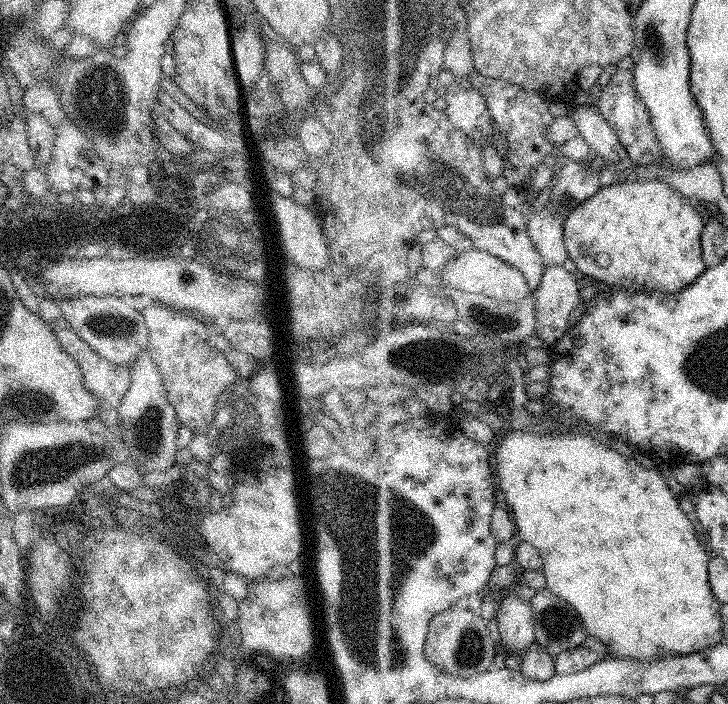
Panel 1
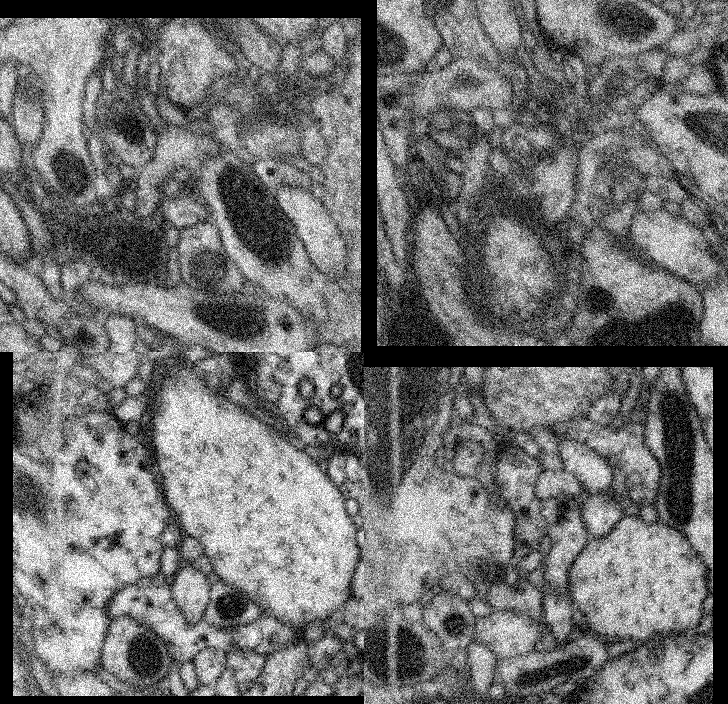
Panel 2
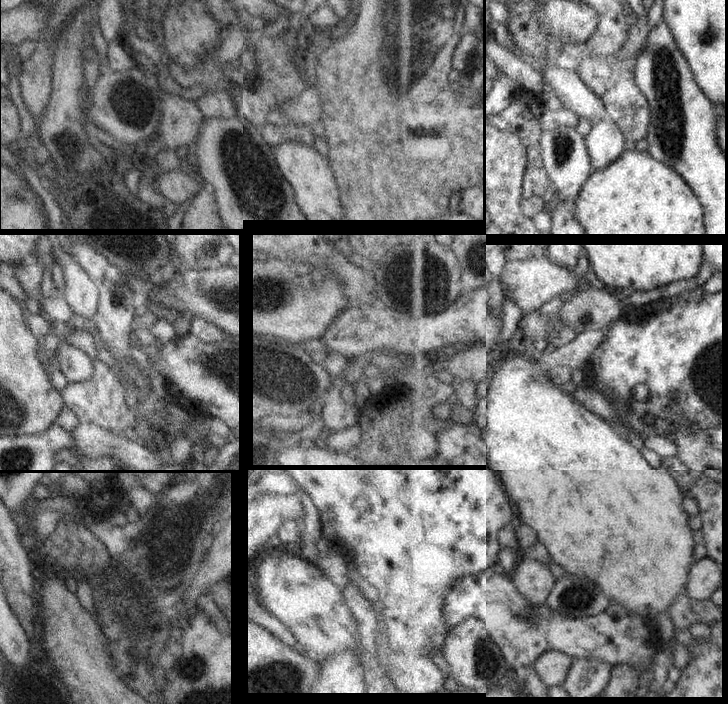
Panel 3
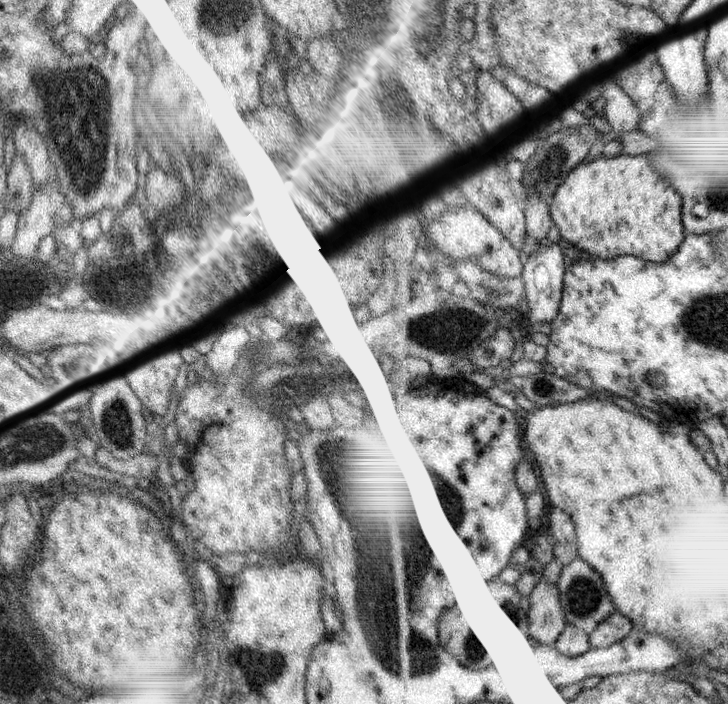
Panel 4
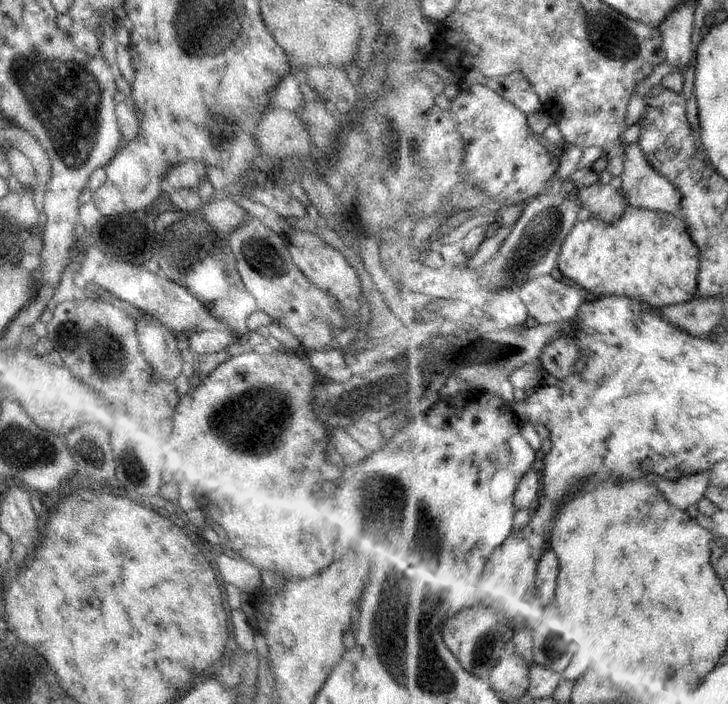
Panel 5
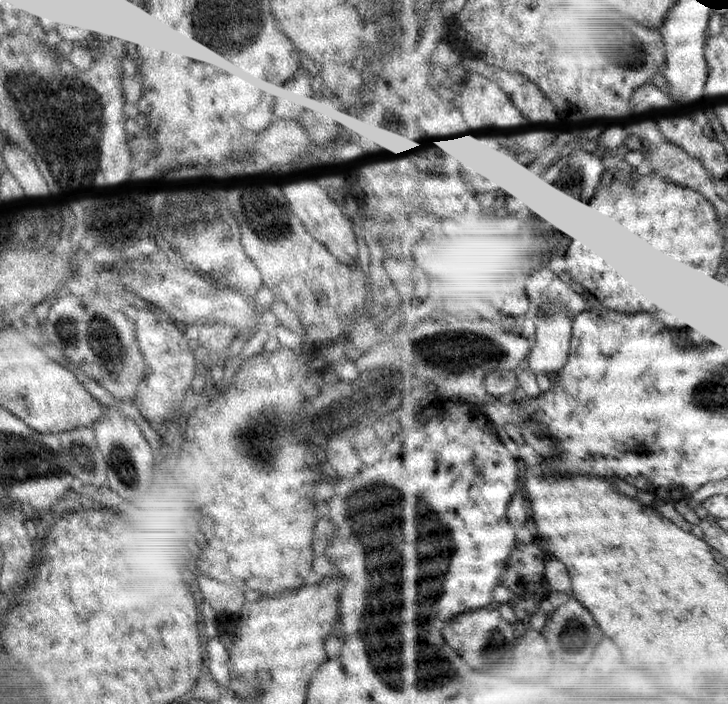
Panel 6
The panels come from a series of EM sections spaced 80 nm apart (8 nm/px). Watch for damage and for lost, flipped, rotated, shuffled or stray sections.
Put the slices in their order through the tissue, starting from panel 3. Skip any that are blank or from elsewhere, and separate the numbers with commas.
3, 2, 1, 4, 6, 5

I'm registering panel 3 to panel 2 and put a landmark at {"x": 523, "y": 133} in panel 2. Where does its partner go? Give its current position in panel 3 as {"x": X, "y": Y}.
{"x": 145, "y": 495}

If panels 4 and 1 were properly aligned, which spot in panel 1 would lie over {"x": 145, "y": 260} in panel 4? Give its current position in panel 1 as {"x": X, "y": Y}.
{"x": 175, "y": 205}

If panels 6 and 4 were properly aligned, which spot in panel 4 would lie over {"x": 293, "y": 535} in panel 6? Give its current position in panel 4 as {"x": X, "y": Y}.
{"x": 278, "y": 485}

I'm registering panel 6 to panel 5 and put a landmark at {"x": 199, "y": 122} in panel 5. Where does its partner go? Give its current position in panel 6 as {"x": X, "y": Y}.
{"x": 208, "y": 133}

